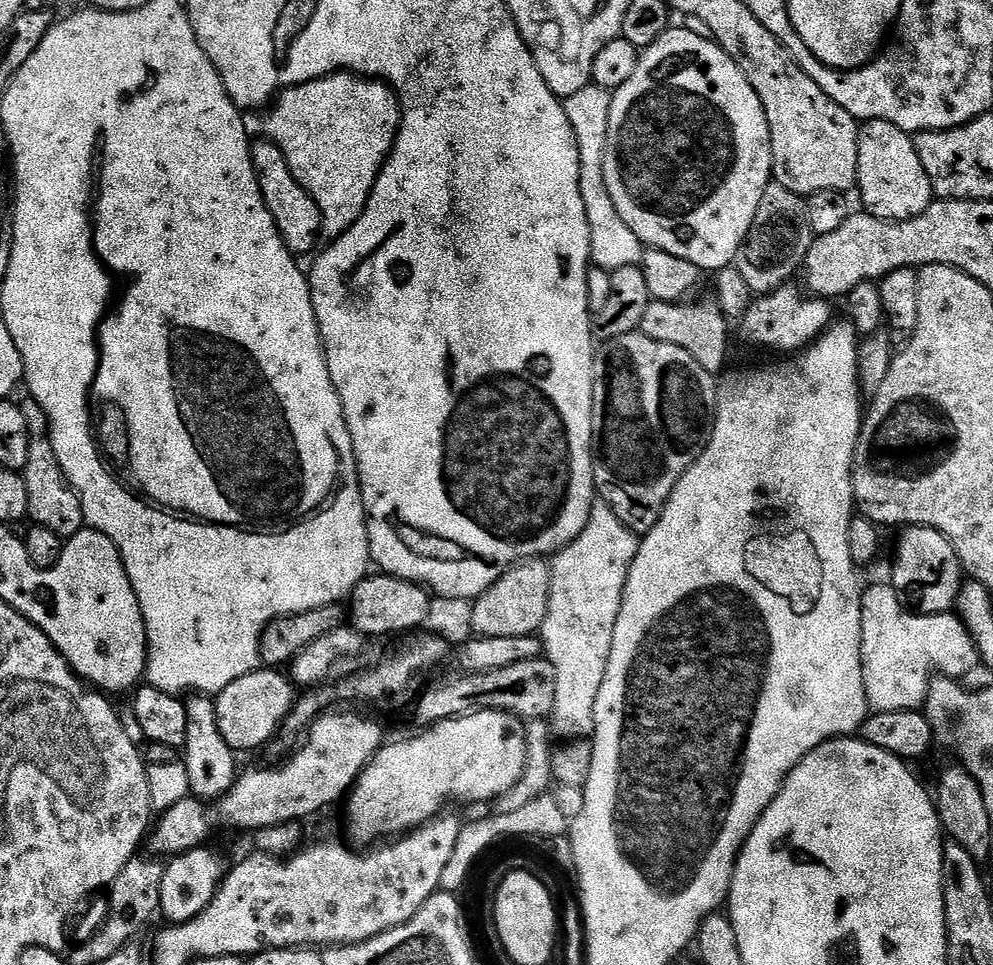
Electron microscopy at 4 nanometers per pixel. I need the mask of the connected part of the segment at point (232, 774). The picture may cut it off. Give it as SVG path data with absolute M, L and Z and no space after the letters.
M192 694L186 700L186 742L182 749L182 763L189 775L189 790L195 799L215 802L227 796L236 783L238 767L237 753L222 738L218 730L216 701L208 694Z

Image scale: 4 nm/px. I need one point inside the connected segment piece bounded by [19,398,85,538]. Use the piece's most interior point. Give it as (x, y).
(52, 503)

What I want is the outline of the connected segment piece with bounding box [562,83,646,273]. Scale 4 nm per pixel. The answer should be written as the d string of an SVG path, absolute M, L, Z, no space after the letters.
M593 83L578 90L576 94L563 97L564 113L572 127L574 138L578 142L578 162L580 163L580 189L582 202L586 206L586 222L590 222L590 246L592 247L591 263L605 268L610 273L622 266L637 266L643 261L646 246L622 222L610 190L606 190L606 150L610 134L610 102L612 92Z

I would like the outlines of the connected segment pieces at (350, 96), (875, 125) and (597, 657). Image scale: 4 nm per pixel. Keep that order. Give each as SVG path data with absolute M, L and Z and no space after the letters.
M331 72L317 80L285 88L273 99L267 111L253 115L256 117L250 120L250 128L253 133L260 132L256 134L263 134L275 143L285 155L294 178L321 212L319 239L331 242L348 232L366 210L374 182L396 144L401 115L400 98L392 91L391 84L355 72Z
M885 120L863 121L859 130L856 183L868 215L883 220L909 220L921 216L931 206L934 193L930 174L918 156L915 139Z
M597 502L592 505L590 522L586 530L574 538L561 552L551 557L550 602L546 610L544 625L539 630L542 652L558 674L558 691L554 696L554 710L550 717L551 731L567 742L588 738L596 731L594 706L598 702L598 690L606 678L606 666L610 662L610 650L614 646L614 626L618 626L618 614L622 610L622 598L630 574L630 566L640 548L637 533L632 532L614 514L608 504Z

